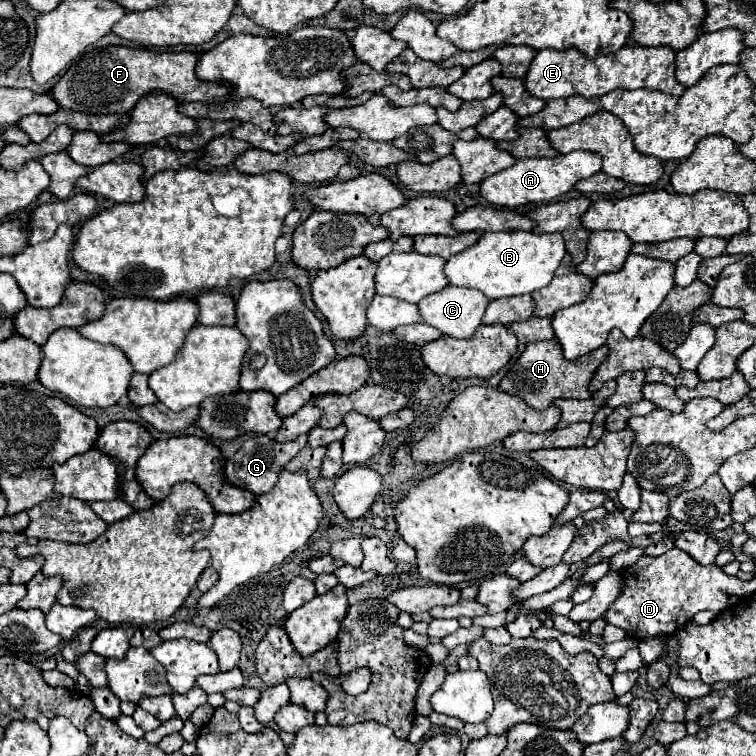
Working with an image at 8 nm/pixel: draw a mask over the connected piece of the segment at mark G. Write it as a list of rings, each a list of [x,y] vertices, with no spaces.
[[[254,435],[250,437],[248,441],[242,443],[242,447],[226,461],[226,467],[224,467],[224,473],[226,473],[226,479],[240,487],[240,489],[246,489],[254,495],[262,495],[262,493],[268,493],[276,479],[278,479],[278,473],[284,469],[284,465],[306,445],[306,435],[298,435],[294,441],[290,443],[276,443],[274,439],[266,437],[266,435]]]

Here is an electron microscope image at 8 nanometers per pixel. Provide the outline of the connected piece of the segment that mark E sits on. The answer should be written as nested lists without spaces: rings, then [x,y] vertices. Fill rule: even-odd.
[[[624,45],[614,55],[602,55],[598,59],[584,59],[582,53],[570,51],[556,51],[556,49],[542,49],[536,53],[534,61],[528,67],[526,75],[526,89],[548,101],[548,99],[566,99],[572,95],[582,95],[586,99],[602,97],[614,89],[646,89],[670,93],[680,97],[684,87],[674,77],[674,51],[668,47],[642,47],[642,45]]]

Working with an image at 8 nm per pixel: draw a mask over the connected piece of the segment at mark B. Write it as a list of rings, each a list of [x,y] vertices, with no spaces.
[[[530,231],[484,233],[468,251],[452,255],[444,265],[444,275],[450,285],[482,291],[488,299],[502,299],[532,293],[552,281],[562,257],[566,255],[564,239],[558,233],[534,235]]]

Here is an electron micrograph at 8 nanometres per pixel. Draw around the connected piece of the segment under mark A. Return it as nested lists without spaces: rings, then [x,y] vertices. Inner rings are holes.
[[[574,151],[566,155],[556,155],[552,159],[518,159],[512,167],[486,177],[480,183],[480,195],[496,207],[520,207],[526,203],[548,203],[556,197],[568,193],[576,181],[586,179],[600,171],[600,155],[592,151]]]

